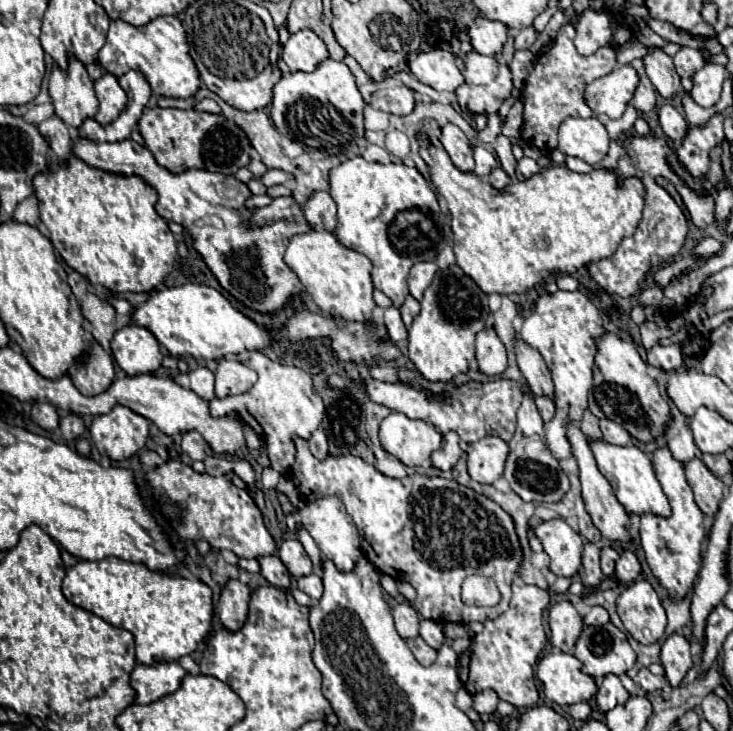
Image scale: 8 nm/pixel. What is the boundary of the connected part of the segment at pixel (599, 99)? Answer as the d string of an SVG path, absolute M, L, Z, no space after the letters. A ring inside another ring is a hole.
M626 64L588 84L586 102L594 112L602 112L608 118L620 118L626 104L632 100L636 86L638 74L632 66Z

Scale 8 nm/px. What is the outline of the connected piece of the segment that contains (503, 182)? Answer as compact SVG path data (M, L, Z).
M496 166L496 168L490 172L490 176L486 178L486 182L488 182L488 184L492 184L494 188L502 190L502 188L506 188L506 186L510 184L510 176L508 176L500 166Z

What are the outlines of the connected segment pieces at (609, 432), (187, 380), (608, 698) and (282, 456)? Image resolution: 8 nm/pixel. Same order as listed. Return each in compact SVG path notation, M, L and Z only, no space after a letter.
M602 418L600 420L600 430L604 440L610 440L610 444L632 444L632 436L624 430L624 426L620 426L614 420Z
M196 368L188 374L178 374L172 380L184 388L196 392L206 402L210 402L214 398L214 374L208 368Z
M608 674L604 678L604 682L600 684L600 690L596 694L596 704L602 712L612 710L618 704L624 704L630 698L630 694L626 692L626 688L620 684L620 678L614 674Z
M258 350L242 352L236 358L258 374L258 382L244 394L228 396L226 400L220 400L220 410L210 410L210 414L218 418L230 412L238 412L238 416L246 424L250 424L258 432L258 436L262 436L268 450L270 466L280 474L284 474L284 470L288 470L290 464L294 462L294 438L312 436L312 432L322 422L324 402L318 394L314 394L312 378L302 368L274 362Z

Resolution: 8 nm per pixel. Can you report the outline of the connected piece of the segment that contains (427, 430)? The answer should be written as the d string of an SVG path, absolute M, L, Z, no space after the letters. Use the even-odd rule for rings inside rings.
M390 412L380 422L382 448L406 466L422 466L430 460L430 454L440 442L442 436L434 426L422 420L412 420L400 412Z

